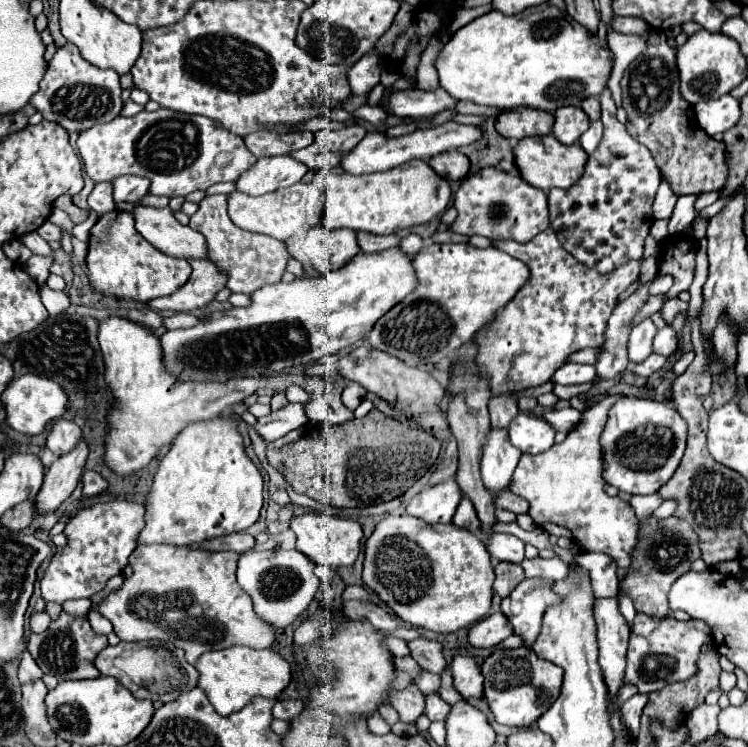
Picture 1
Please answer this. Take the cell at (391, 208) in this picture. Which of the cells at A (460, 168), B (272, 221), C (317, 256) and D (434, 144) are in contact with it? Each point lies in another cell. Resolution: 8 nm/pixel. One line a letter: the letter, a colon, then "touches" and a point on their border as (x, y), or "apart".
A: touches (436, 172)
B: touches (322, 215)
C: touches (342, 228)
D: touches (382, 170)

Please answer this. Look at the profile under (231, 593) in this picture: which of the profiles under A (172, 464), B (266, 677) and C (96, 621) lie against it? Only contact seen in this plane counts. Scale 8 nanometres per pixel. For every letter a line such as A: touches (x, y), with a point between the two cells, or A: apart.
A: touches (162, 543)
B: touches (232, 646)
C: touches (104, 616)

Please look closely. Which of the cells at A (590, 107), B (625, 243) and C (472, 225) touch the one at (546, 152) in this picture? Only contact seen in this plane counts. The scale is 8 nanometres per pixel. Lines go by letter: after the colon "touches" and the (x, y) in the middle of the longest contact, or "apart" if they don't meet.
A: apart
B: touches (574, 182)
C: touches (529, 183)

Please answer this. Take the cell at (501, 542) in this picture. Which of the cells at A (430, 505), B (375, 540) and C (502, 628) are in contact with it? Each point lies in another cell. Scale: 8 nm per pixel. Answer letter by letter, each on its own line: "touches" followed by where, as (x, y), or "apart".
A: apart
B: touches (487, 551)
C: apart

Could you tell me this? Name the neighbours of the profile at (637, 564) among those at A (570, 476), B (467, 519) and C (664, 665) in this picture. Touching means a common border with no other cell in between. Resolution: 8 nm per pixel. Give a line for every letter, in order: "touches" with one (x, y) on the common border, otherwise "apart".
A: touches (630, 554)
B: apart
C: touches (653, 616)

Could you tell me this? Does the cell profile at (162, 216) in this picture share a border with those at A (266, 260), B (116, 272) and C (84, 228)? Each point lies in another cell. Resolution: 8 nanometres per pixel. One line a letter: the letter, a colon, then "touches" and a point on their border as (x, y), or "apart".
A: touches (203, 236)
B: touches (151, 243)
C: apart

